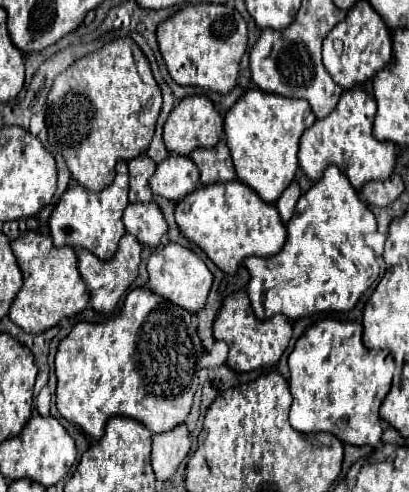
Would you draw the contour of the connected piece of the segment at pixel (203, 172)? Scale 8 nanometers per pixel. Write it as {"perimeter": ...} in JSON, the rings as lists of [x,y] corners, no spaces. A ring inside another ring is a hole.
{"perimeter":[[[220,140],[214,148],[196,148],[190,158],[200,170],[200,182],[202,184],[214,184],[214,182],[230,182],[236,178],[234,164],[230,150],[224,140]]]}

